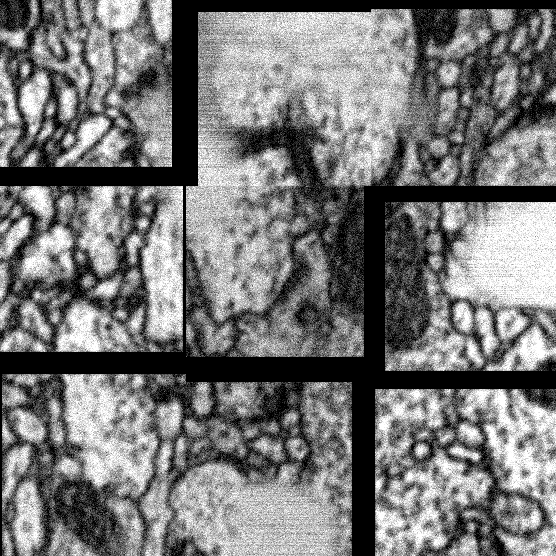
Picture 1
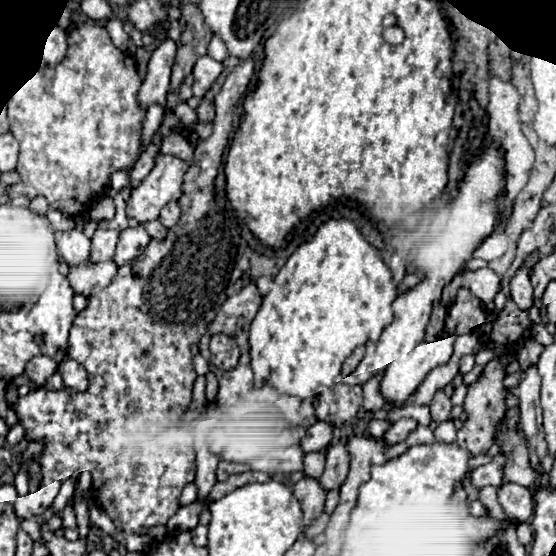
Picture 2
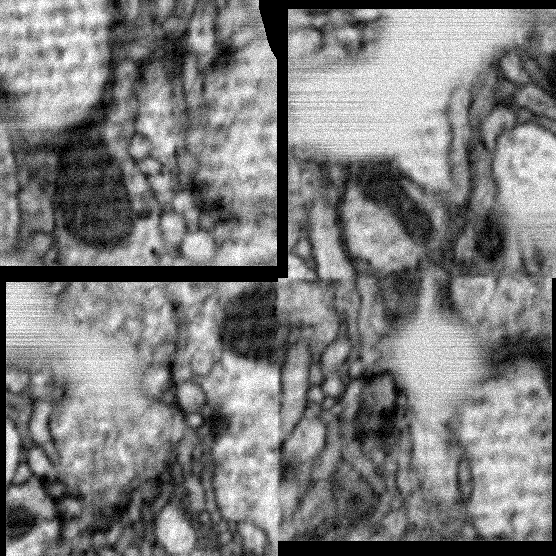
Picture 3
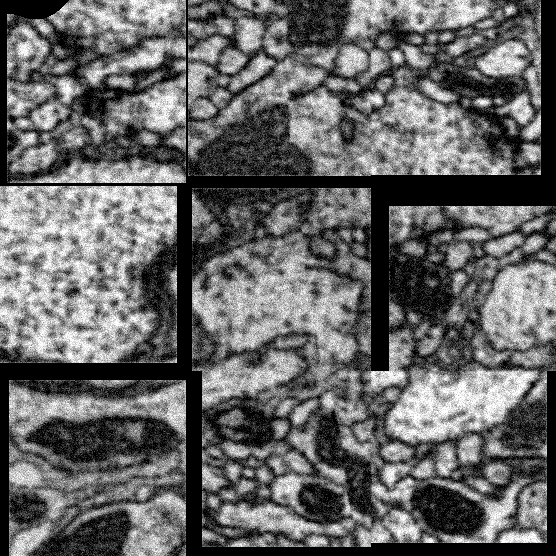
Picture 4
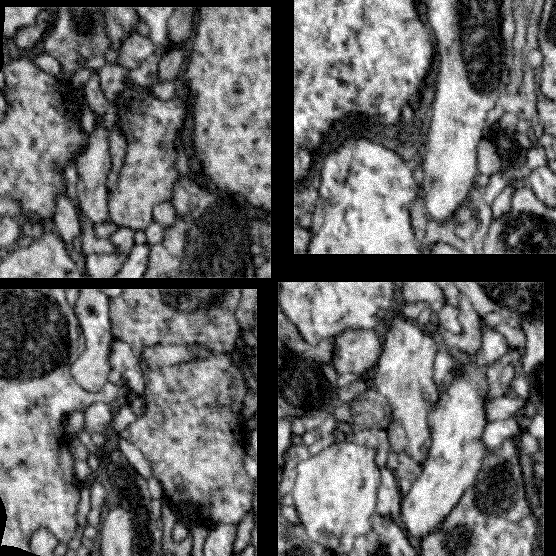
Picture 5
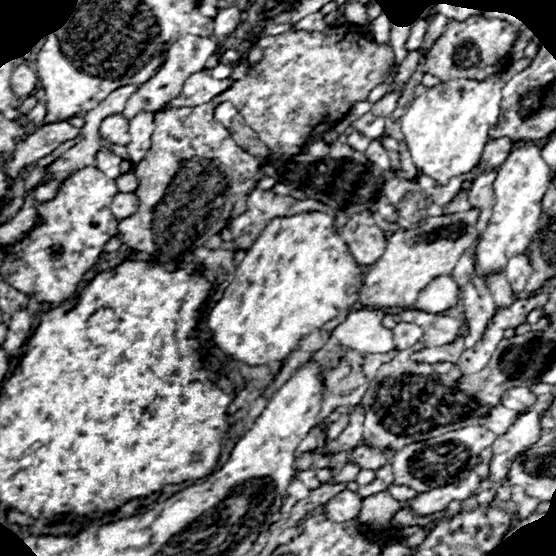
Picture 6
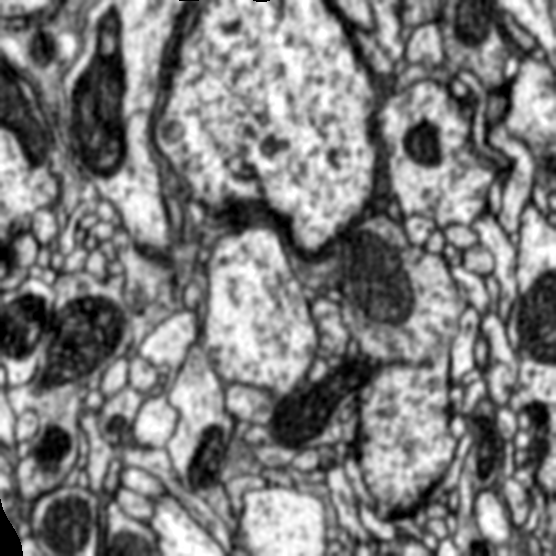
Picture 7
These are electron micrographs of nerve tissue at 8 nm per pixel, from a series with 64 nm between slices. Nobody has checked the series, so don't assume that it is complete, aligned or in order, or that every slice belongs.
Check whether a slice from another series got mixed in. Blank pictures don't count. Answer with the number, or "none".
none

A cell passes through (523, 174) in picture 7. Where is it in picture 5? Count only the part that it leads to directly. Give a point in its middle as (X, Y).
(66, 220)

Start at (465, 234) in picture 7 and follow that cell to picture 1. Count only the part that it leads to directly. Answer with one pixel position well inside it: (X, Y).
(484, 333)

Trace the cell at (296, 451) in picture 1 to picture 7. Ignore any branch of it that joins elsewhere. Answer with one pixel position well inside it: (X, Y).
(342, 497)

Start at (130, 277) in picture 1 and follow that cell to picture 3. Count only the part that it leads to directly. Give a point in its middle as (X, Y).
(394, 524)

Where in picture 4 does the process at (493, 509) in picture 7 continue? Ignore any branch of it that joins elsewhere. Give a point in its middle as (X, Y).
(506, 60)

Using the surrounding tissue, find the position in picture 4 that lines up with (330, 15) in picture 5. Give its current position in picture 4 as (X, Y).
(51, 277)

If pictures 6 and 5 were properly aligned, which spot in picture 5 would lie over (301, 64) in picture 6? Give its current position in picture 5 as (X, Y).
(177, 444)

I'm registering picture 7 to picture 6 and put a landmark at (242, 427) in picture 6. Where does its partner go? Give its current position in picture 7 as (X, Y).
(169, 188)

